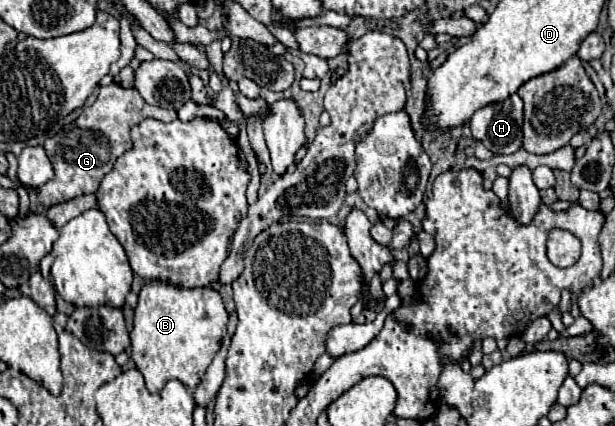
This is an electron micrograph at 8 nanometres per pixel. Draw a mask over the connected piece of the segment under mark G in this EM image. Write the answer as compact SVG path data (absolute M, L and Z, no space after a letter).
M116 82L110 86L102 86L98 98L92 106L84 108L84 112L68 126L62 128L56 136L44 142L44 150L54 166L54 180L46 182L38 188L38 200L50 208L54 204L72 200L82 194L94 194L102 182L102 178L114 168L114 162L120 154L130 150L130 128L132 124L140 124L144 118L156 118L160 122L176 120L174 110L164 110L158 106L150 106L142 100L138 90L124 88Z

